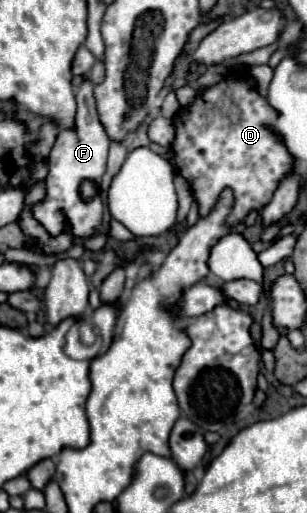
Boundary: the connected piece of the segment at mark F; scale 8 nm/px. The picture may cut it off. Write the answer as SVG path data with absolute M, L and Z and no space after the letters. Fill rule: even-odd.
M89 80L83 82L75 98L77 98L75 130L61 130L57 134L57 140L47 158L49 174L45 178L45 198L31 206L31 214L51 236L59 236L69 230L75 238L91 238L101 230L103 224L103 202L99 186L101 176L105 174L107 150L111 140L99 122L93 98L93 84ZM85 180L97 188L97 194L89 200L81 196L81 184Z

